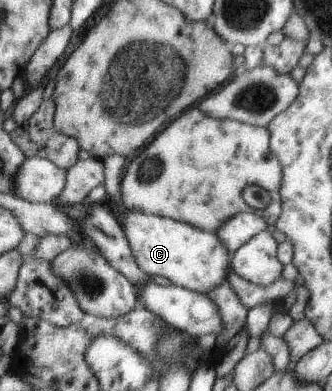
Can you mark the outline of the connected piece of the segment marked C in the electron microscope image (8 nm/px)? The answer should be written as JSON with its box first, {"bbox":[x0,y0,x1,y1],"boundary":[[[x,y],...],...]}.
{"bbox":[118,210,231,295],"boundary":[[[127,210],[123,216],[120,216],[118,222],[123,228],[123,233],[129,242],[129,247],[133,252],[137,265],[150,278],[162,276],[171,281],[172,284],[175,284],[175,286],[206,295],[211,290],[219,288],[219,284],[223,284],[231,276],[231,254],[215,232],[206,232],[191,224],[179,222],[171,218],[131,212],[131,210]]]}

